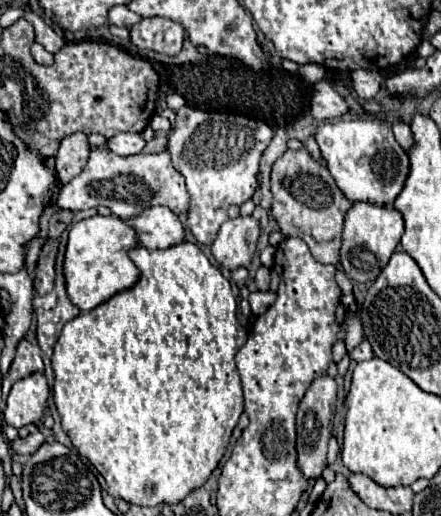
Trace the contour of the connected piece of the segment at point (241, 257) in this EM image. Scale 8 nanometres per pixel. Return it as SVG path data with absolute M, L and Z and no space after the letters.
M253 216L227 220L221 226L215 242L211 244L211 254L227 270L235 270L241 266L249 268L257 250L259 234L261 226Z

